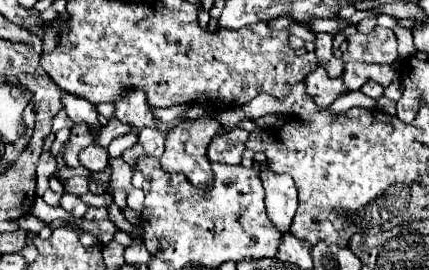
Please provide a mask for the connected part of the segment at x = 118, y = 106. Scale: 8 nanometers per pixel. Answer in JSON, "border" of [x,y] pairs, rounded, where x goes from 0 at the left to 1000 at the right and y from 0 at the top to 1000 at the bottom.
{"border":[[[296,330],[287,344],[282,367],[273,367],[268,381],[268,441],[315,470],[319,485],[333,478],[333,463],[361,470],[361,433],[347,411],[343,367],[333,359],[333,344],[324,344],[324,330]]]}

